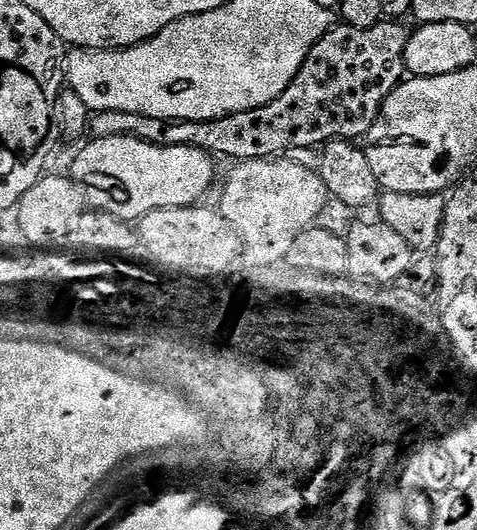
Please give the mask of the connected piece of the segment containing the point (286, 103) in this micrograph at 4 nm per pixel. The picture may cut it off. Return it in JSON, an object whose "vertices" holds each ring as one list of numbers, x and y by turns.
{"vertices":[[383,22,371,28,353,28,351,24,339,23,325,32,316,46,312,46,308,58,304,58,304,66,300,66,296,78,288,88,275,101,258,109,228,114,215,121,161,120,150,118,146,114,104,110,91,115,89,131,94,132,95,137,131,136,156,146,192,146,218,158,227,156,230,162,278,158,296,147,318,150,331,140,357,141,365,137,377,122,388,94,392,94,392,90,396,90,407,75,404,52,410,41,411,29,404,25,402,22]]}

